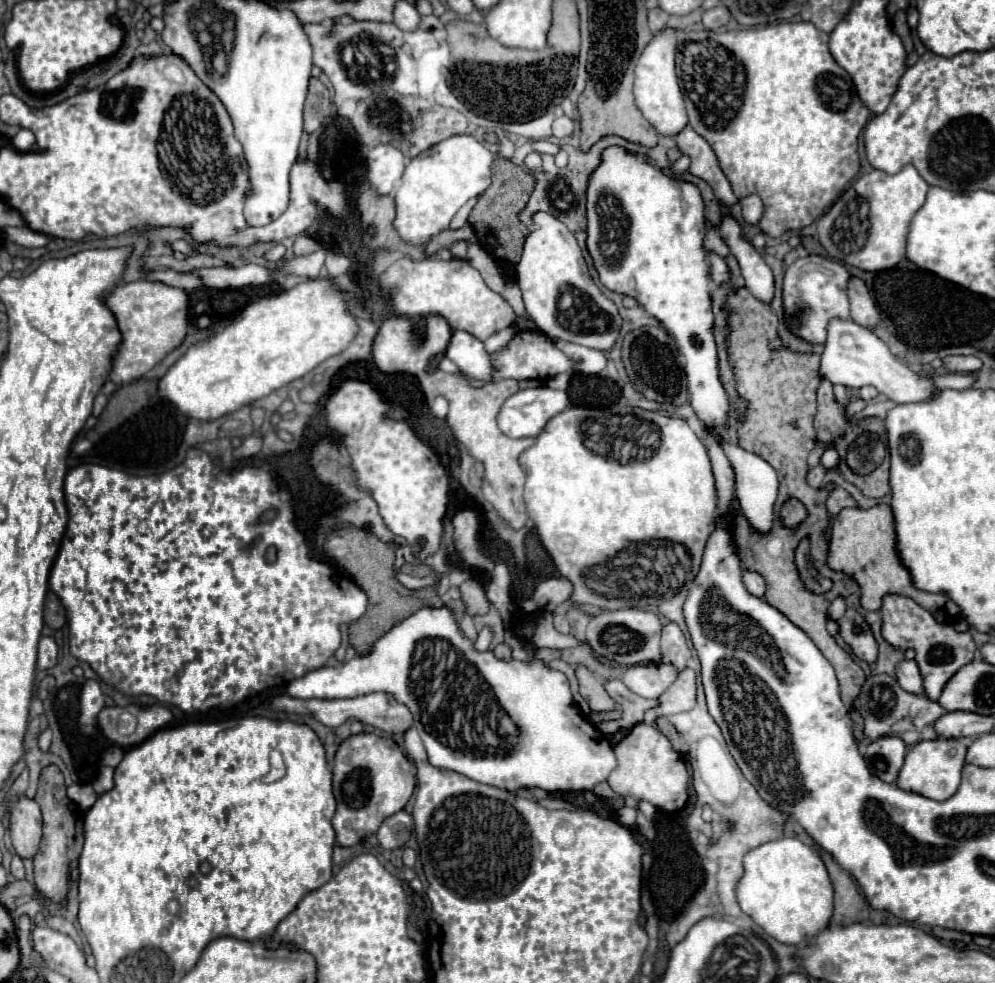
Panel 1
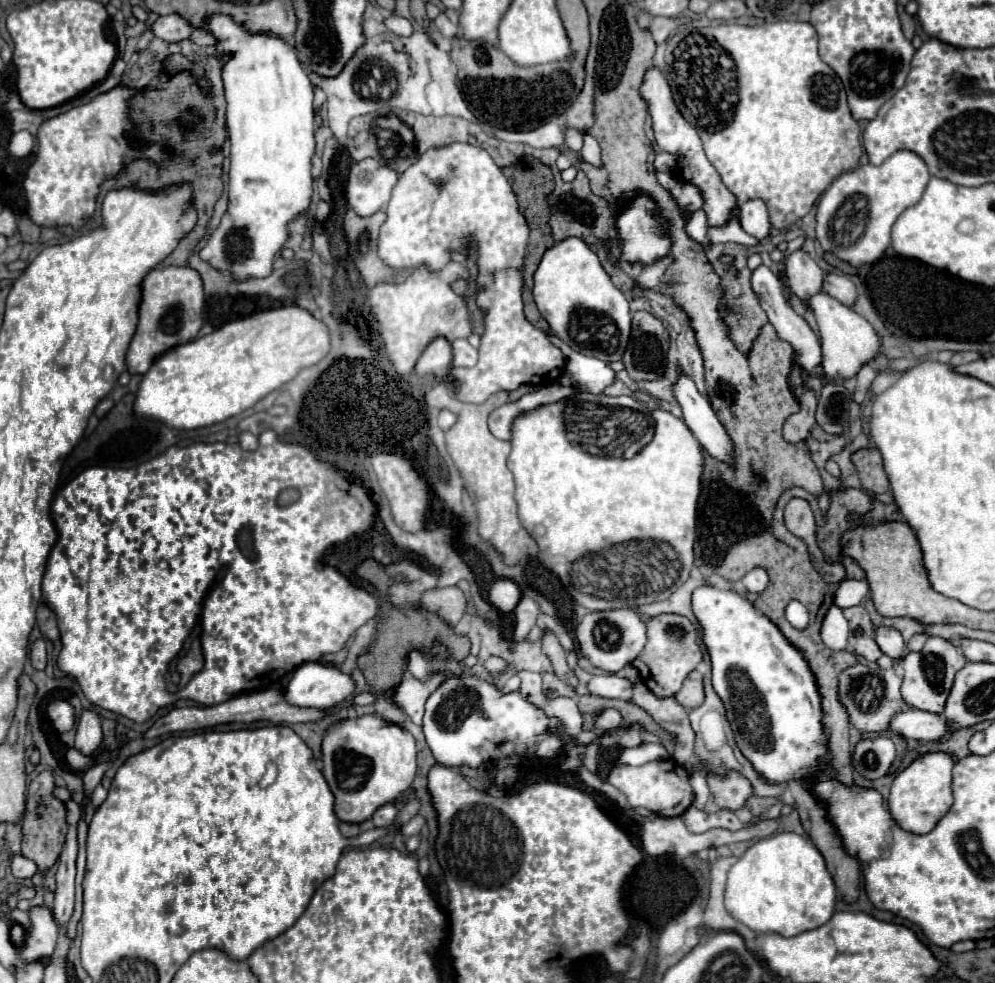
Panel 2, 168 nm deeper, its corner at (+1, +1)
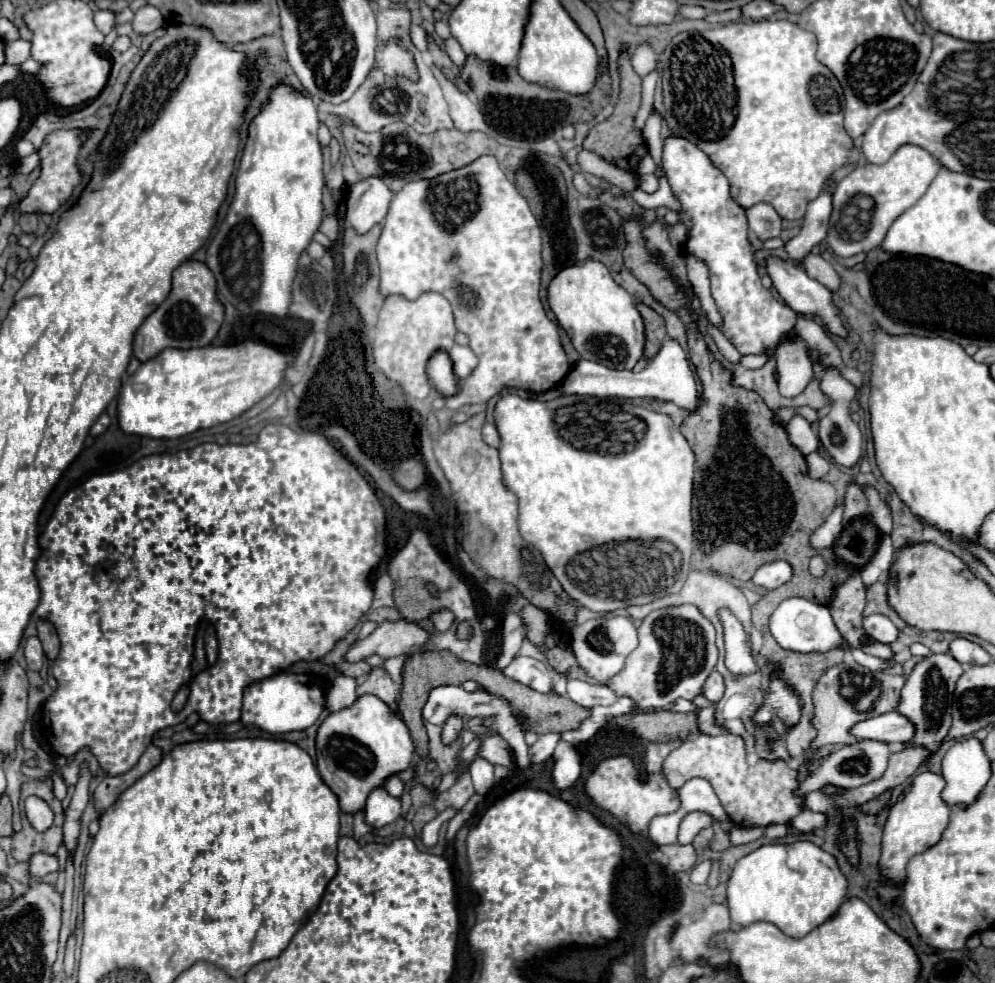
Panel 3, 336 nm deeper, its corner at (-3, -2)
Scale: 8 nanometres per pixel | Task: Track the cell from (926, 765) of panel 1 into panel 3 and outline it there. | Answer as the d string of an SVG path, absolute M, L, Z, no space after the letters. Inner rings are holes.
M926 770L920 772L912 780L912 784L898 796L898 800L890 806L888 820L884 824L882 858L880 858L880 868L882 874L888 878L888 882L894 884L898 880L904 880L908 860L934 846L948 828L950 808L942 800L942 790L944 790L944 776Z

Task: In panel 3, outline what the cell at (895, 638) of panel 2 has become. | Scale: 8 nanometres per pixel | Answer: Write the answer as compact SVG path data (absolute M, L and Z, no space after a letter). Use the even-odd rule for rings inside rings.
M872 614L864 618L864 630L878 642L882 644L892 644L896 642L896 636L900 634L898 628L882 614Z

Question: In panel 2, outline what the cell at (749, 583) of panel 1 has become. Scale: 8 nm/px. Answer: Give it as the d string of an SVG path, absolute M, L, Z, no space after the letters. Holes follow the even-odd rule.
M754 567L752 571L748 571L742 577L742 583L744 583L746 591L750 591L750 593L762 593L766 589L766 585L768 585L768 573L762 567Z

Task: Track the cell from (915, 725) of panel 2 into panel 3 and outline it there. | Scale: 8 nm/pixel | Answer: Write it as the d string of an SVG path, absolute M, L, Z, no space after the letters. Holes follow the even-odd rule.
M888 712L864 722L858 722L852 728L852 734L860 740L880 740L888 744L906 744L912 740L912 722L900 712Z

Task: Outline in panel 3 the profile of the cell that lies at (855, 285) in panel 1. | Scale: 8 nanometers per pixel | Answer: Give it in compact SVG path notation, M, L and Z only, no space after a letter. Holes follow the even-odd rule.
M808 254L806 260L804 260L804 270L810 278L818 280L820 284L824 284L828 290L836 292L840 288L840 276L836 274L836 270L832 268L832 264L828 260L824 260L822 256L814 256L814 254Z

